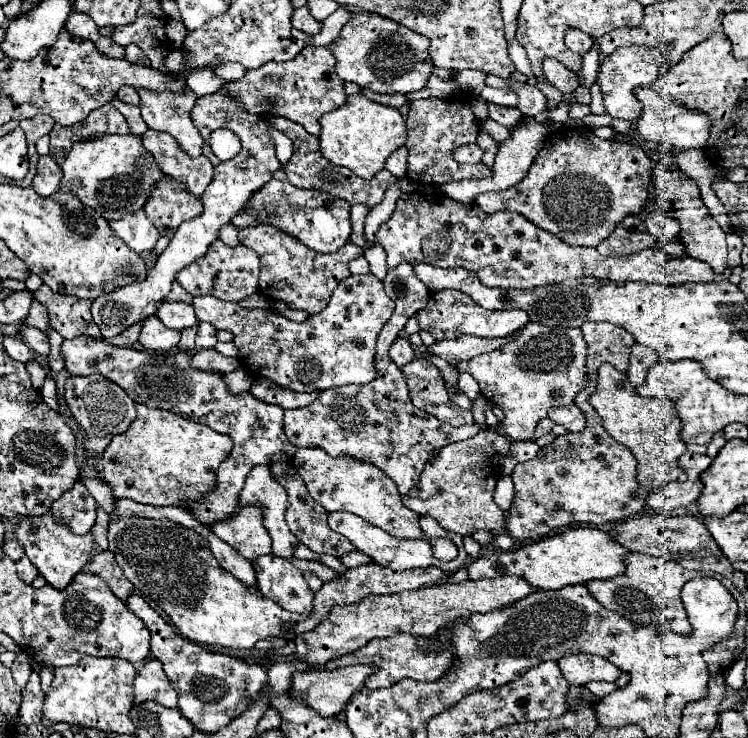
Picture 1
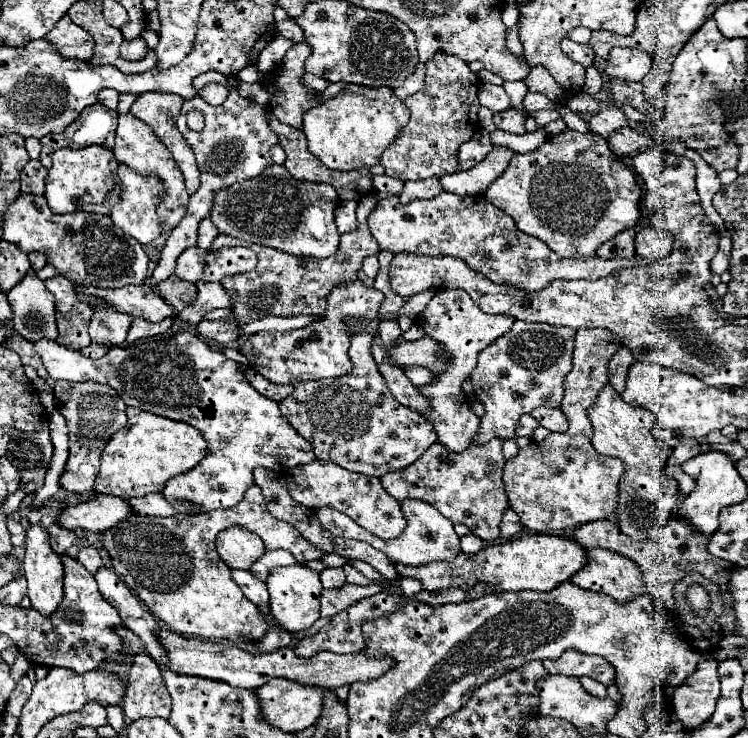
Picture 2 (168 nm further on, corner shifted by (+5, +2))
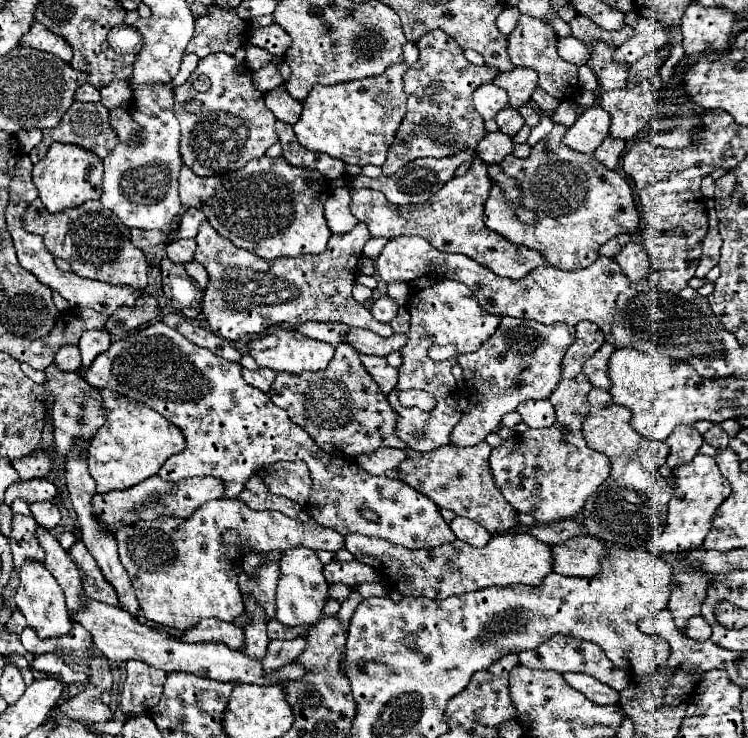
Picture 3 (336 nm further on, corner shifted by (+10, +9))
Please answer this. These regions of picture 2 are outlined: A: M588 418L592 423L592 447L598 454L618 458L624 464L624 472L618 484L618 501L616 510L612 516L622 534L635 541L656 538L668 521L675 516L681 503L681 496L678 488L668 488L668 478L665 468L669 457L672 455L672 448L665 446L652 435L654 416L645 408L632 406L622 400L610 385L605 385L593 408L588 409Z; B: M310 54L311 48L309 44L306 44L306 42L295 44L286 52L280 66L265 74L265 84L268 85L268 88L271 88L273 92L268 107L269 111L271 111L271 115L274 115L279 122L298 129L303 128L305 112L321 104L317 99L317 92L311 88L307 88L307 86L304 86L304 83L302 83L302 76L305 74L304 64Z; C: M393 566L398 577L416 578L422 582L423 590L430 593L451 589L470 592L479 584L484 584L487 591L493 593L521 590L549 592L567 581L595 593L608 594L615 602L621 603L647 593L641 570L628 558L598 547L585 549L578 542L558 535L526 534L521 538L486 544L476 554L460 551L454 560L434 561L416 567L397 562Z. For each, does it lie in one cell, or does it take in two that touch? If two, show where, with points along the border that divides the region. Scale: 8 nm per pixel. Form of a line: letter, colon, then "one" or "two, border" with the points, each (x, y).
A: one
B: one
C: two, border (587, 549), (585, 551), (586, 563), (569, 580)

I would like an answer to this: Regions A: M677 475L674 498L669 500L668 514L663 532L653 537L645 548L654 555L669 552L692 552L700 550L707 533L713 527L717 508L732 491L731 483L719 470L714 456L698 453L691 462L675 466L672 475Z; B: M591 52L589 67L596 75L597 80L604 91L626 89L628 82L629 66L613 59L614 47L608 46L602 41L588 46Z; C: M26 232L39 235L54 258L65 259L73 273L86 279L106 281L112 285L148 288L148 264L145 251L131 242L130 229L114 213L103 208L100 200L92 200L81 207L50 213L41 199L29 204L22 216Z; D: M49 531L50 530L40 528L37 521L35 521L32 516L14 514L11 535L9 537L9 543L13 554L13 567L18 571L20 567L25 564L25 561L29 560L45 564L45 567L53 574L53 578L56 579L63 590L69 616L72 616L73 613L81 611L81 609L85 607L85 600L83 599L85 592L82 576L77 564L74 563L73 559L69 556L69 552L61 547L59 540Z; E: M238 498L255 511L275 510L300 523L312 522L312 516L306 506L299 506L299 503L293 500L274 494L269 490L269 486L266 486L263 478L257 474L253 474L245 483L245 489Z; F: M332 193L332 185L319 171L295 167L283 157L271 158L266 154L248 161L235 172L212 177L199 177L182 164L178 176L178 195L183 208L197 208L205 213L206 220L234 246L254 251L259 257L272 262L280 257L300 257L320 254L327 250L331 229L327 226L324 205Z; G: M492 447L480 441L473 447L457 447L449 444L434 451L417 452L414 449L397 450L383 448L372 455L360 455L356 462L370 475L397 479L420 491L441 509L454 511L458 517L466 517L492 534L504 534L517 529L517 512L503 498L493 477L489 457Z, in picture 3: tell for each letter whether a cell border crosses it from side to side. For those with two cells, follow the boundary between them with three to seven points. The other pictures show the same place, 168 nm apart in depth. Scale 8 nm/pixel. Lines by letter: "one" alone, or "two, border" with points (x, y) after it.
A: one
B: one
C: one
D: two, border (40, 529), (35, 535), (37, 542), (44, 551), (42, 562)
E: one
F: one
G: one

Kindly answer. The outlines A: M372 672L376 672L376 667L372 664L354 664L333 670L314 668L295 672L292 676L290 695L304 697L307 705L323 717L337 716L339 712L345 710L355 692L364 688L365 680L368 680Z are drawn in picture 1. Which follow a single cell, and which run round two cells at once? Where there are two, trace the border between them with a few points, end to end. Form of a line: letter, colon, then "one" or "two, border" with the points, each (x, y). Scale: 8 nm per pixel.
A: one

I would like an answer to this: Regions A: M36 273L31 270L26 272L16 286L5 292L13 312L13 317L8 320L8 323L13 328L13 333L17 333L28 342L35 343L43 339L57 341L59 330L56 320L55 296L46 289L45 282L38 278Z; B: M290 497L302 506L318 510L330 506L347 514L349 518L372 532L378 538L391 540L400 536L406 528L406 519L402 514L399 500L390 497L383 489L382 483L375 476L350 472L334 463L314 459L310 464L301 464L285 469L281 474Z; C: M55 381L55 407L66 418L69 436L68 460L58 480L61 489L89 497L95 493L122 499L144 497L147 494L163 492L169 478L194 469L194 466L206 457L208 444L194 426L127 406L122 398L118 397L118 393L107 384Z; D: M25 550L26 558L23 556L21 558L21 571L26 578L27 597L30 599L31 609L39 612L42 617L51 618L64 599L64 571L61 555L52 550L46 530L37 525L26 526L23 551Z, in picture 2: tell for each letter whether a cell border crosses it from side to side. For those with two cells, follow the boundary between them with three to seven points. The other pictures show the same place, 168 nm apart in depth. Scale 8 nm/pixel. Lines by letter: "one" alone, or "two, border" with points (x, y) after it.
A: one
B: one
C: two, border (127, 406), (125, 409), (125, 424), (101, 450), (99, 469), (92, 486), (94, 493)
D: one

